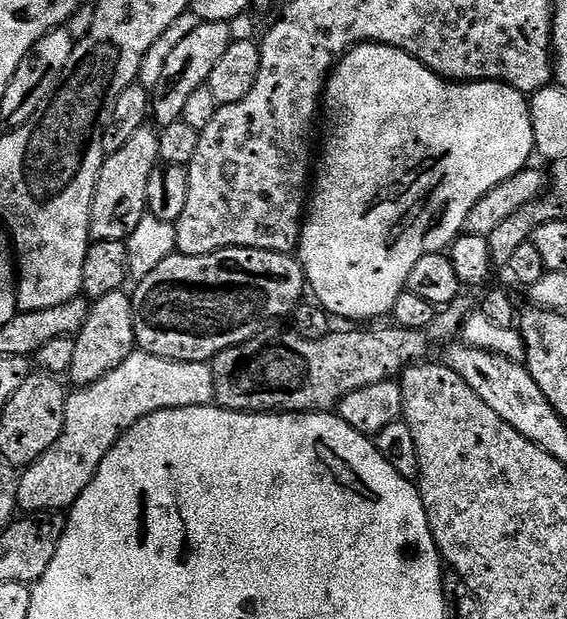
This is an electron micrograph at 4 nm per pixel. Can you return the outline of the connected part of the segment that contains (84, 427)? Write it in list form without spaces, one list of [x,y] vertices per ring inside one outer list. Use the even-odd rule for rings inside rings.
[[[135,351],[115,371],[103,375],[95,383],[78,388],[67,396],[67,411],[63,423],[63,435],[51,443],[48,451],[40,457],[34,465],[28,466],[20,474],[17,482],[17,503],[26,514],[51,513],[68,510],[83,495],[83,491],[91,483],[91,479],[99,471],[99,463],[115,447],[115,443],[139,419],[164,409],[178,409],[179,407],[195,407],[214,402],[214,377],[210,364],[202,361],[172,361],[163,359],[159,355],[151,355]]]

